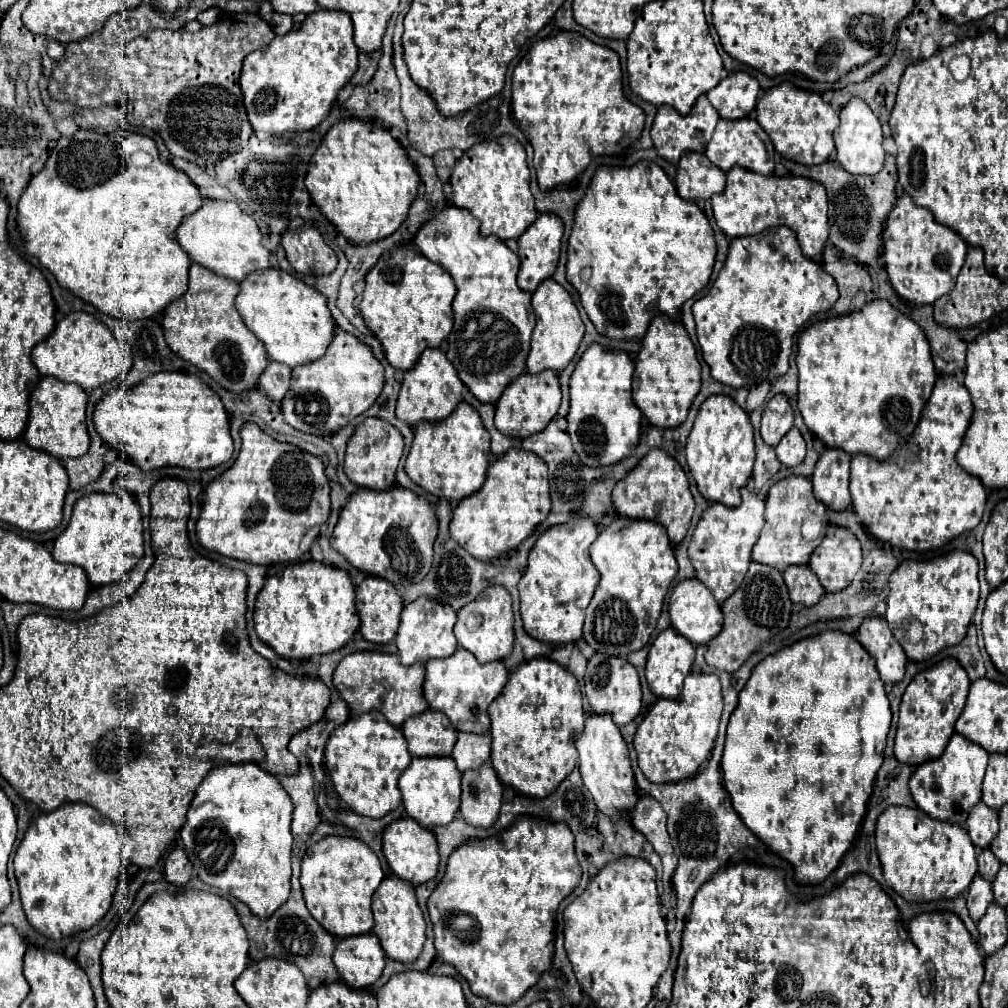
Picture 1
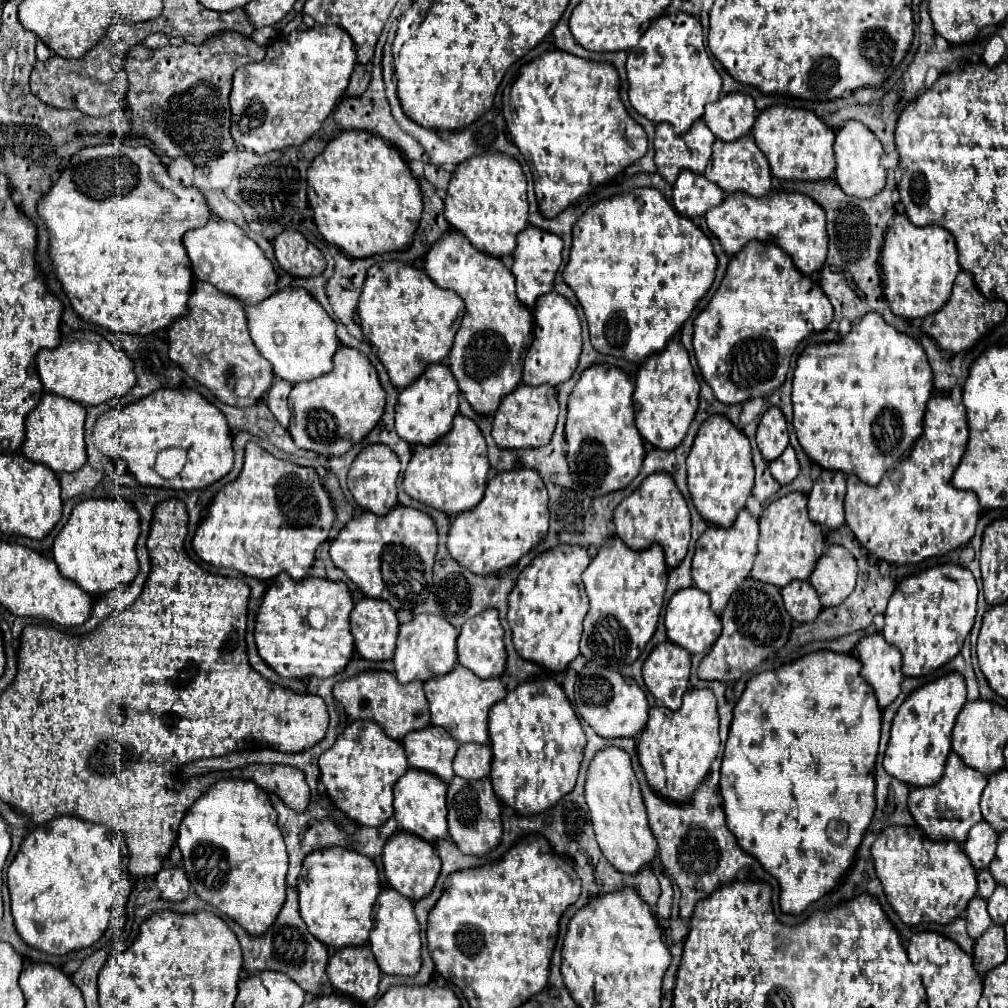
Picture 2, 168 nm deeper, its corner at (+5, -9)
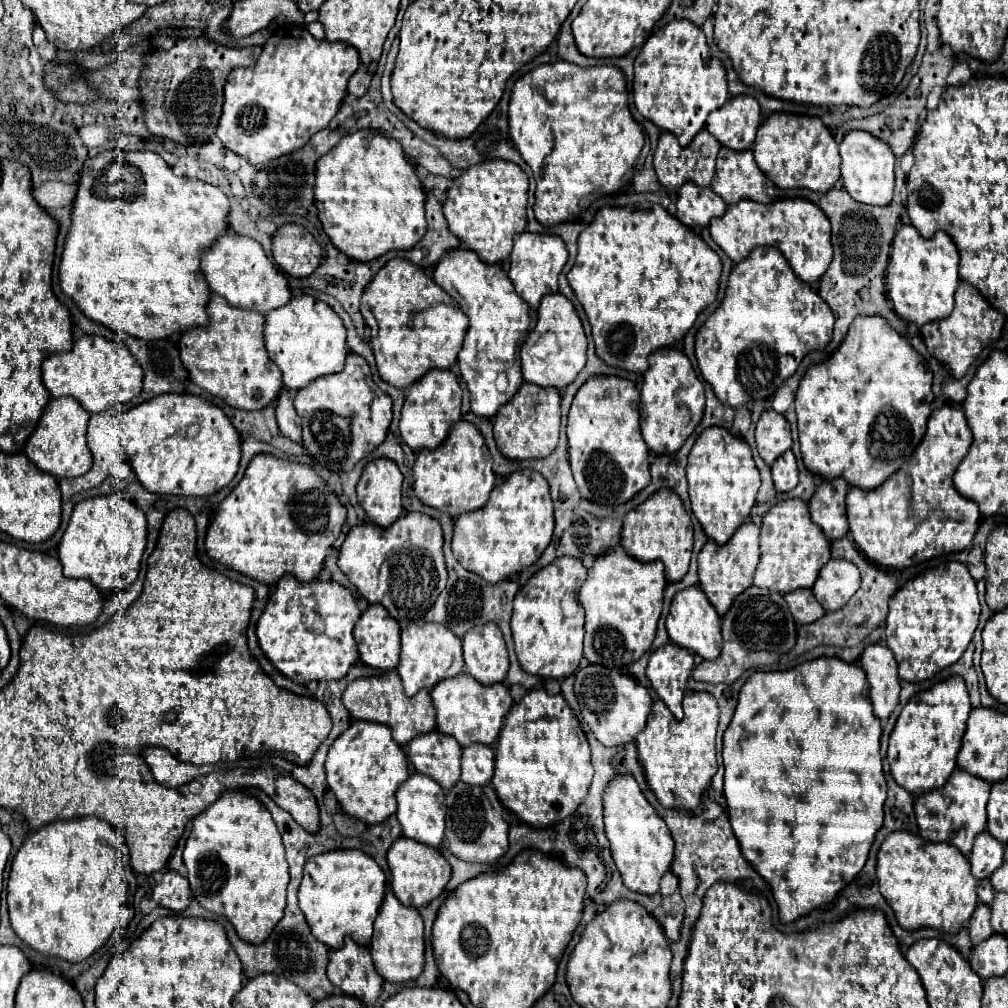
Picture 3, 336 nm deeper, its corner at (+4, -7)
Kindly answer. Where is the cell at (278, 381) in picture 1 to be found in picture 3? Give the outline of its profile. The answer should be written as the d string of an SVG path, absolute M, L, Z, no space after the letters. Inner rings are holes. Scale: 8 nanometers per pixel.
M283 389L277 399L275 415L277 415L277 425L281 433L287 435L291 441L301 441L301 419L293 407L293 399L287 389Z

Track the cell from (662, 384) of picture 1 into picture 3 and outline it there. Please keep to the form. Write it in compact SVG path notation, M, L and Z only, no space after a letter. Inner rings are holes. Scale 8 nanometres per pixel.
M665 347L651 353L649 369L643 375L639 406L640 429L647 447L657 455L677 453L701 421L705 409L703 383L697 379L693 365L683 351Z

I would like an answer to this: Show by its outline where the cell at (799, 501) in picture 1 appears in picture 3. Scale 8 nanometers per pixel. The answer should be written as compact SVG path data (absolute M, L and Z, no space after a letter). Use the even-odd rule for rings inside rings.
M787 499L773 505L765 515L760 528L761 561L755 571L753 585L779 593L789 593L801 587L813 587L821 567L829 561L829 539L811 521L807 503L803 499Z

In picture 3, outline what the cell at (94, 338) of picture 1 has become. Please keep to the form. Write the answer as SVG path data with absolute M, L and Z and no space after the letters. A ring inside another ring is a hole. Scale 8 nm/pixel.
M83 335L67 353L51 355L43 361L43 383L53 397L75 397L89 413L99 413L117 403L125 403L141 393L143 371L131 351L99 335Z

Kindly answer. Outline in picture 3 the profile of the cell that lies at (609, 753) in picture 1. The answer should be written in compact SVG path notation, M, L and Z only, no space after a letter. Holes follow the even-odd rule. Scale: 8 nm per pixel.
M631 773L615 775L607 783L607 789L603 791L603 823L613 861L623 877L625 887L647 895L657 893L659 881L663 873L669 871L673 859L673 839L665 821L647 803Z

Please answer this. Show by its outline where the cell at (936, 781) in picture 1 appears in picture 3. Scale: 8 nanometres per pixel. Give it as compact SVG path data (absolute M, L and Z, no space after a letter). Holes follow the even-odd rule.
M957 767L943 789L921 795L919 801L915 803L919 835L923 839L929 839L929 841L935 841L935 843L945 841L945 843L957 847L961 853L967 855L973 847L975 835L985 831L985 823L987 823L985 805L987 805L989 789L991 789L991 785L987 781L983 781L983 779L979 779L979 777Z

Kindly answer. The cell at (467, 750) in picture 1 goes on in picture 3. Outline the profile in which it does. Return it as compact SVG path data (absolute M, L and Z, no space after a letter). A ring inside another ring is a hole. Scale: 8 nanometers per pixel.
M469 745L461 757L461 779L469 785L485 785L493 777L495 753L489 745Z

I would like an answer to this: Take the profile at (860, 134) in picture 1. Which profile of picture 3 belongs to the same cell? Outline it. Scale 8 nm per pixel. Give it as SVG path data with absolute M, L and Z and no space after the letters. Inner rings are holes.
M849 131L841 141L841 181L847 193L861 203L867 205L887 205L893 197L893 185L895 185L895 155L891 149L873 137L871 133L863 131Z

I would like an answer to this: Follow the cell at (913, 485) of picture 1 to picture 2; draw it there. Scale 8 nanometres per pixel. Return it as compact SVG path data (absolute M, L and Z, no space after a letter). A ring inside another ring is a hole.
M932 397L926 407L924 431L914 443L910 457L906 457L892 473L886 473L880 485L870 487L856 479L854 475L846 481L846 525L852 529L854 537L860 545L878 559L888 563L906 565L920 563L928 557L944 555L966 545L976 531L976 523L980 519L980 503L978 497L970 491L958 491L952 487L952 473L958 467L968 443L968 423L964 405L956 405L950 397Z

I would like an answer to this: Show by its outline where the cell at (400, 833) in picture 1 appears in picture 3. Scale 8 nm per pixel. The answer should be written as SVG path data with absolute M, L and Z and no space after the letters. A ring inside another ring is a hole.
M399 837L399 841L395 841L395 845L391 845L389 853L387 853L387 863L391 869L391 889L395 893L395 897L403 903L403 905L411 905L411 907L423 907L427 903L431 903L437 895L441 895L441 891L445 889L449 877L451 877L451 867L445 861L445 857L439 853L439 849L427 847L419 841L407 839L407 837Z

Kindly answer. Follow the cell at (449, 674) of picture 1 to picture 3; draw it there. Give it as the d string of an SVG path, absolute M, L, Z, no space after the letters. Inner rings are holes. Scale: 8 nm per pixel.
M459 673L453 679L443 679L431 689L431 699L437 711L437 729L455 737L461 747L471 743L493 745L503 727L503 717L513 705L507 683L481 685L467 673Z

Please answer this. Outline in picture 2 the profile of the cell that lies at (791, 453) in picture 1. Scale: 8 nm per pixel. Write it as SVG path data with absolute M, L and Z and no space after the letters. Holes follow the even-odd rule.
M790 445L786 447L786 451L778 459L774 459L770 463L770 471L772 471L774 479L778 483L782 483L782 485L786 485L786 483L790 483L790 481L796 479L798 471L800 471L800 465L798 465L796 453L794 453L794 449Z

